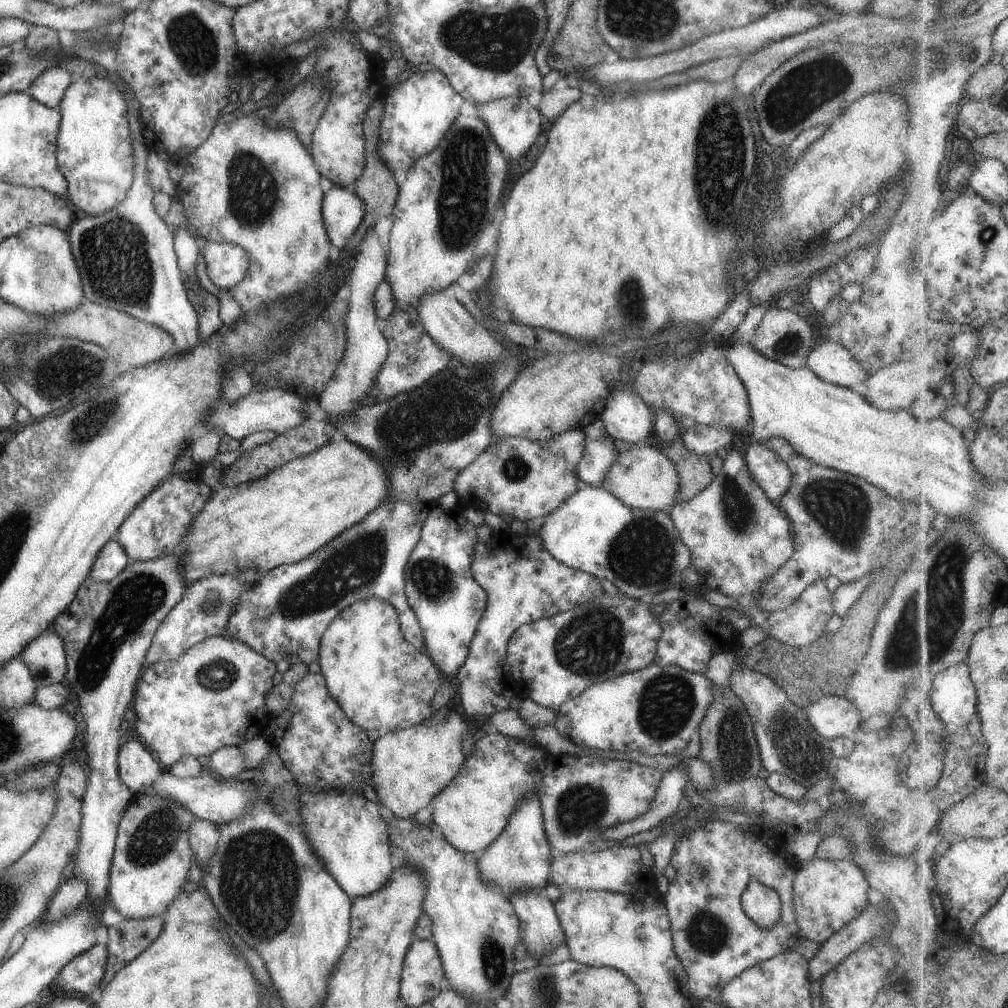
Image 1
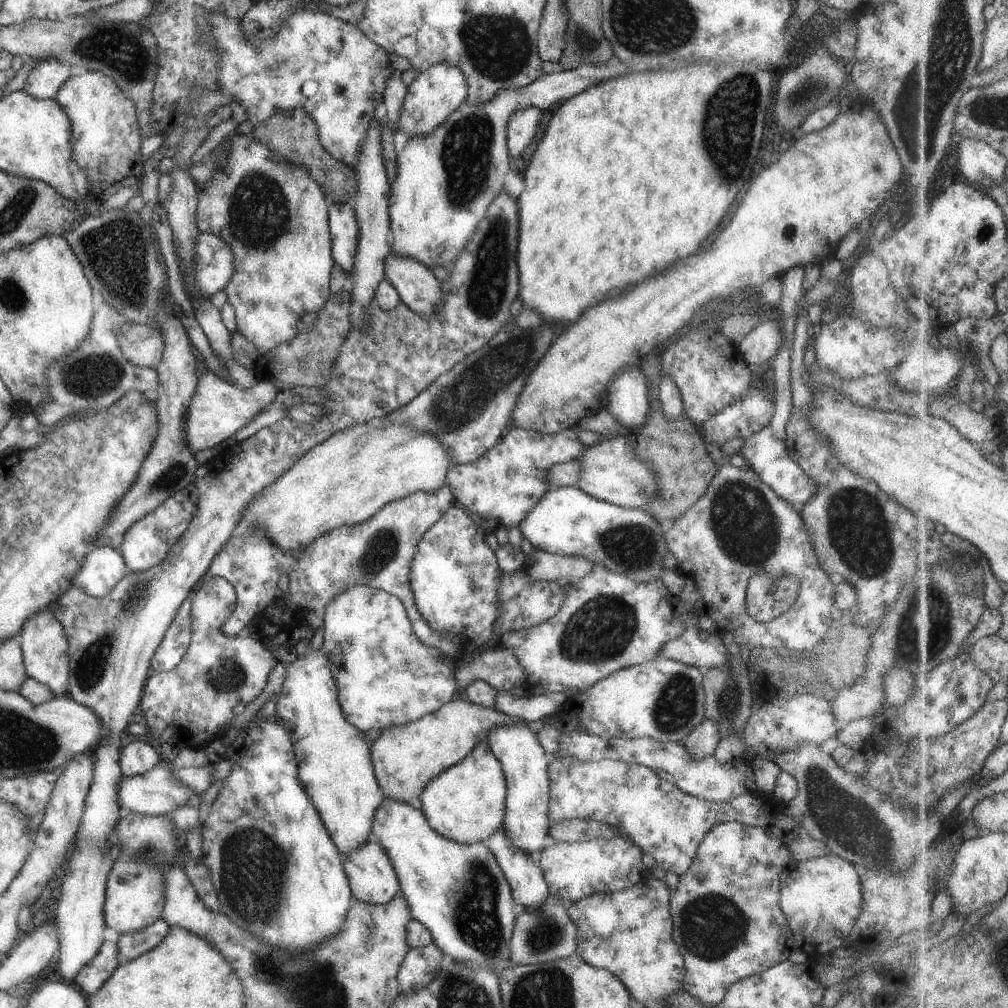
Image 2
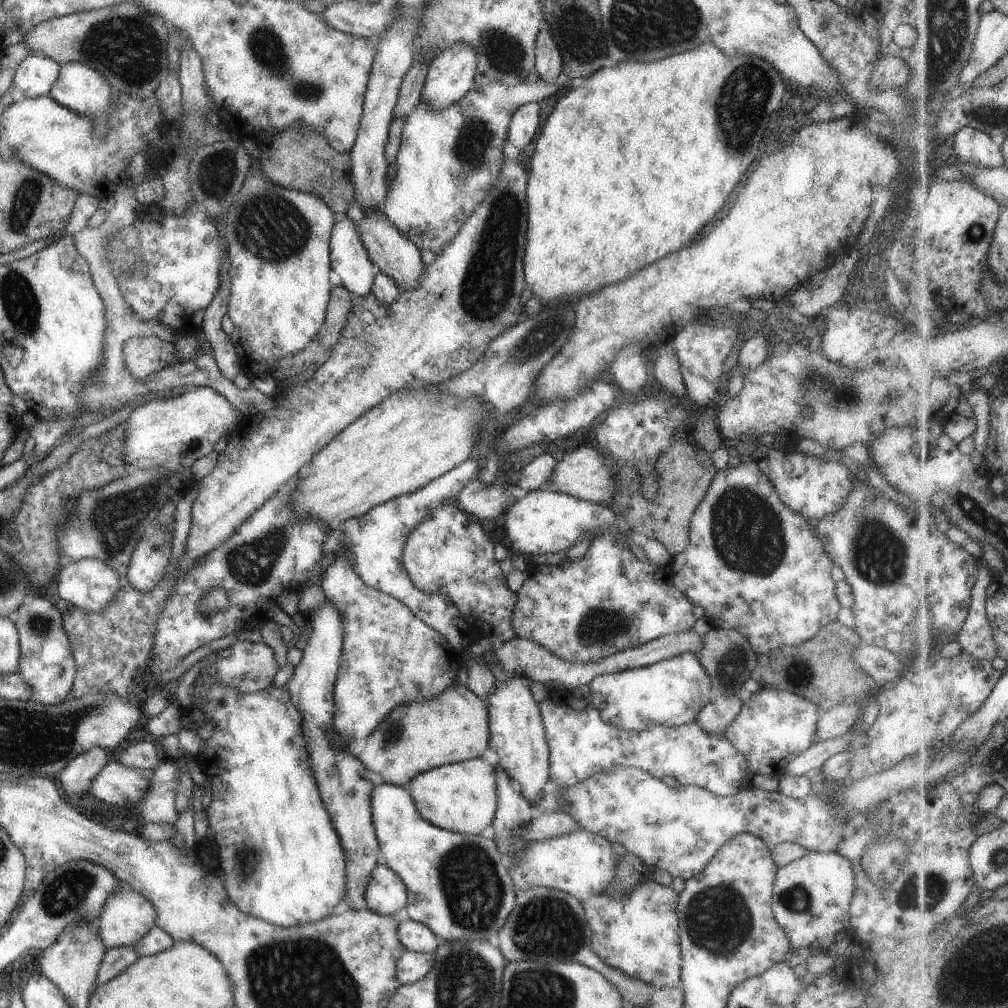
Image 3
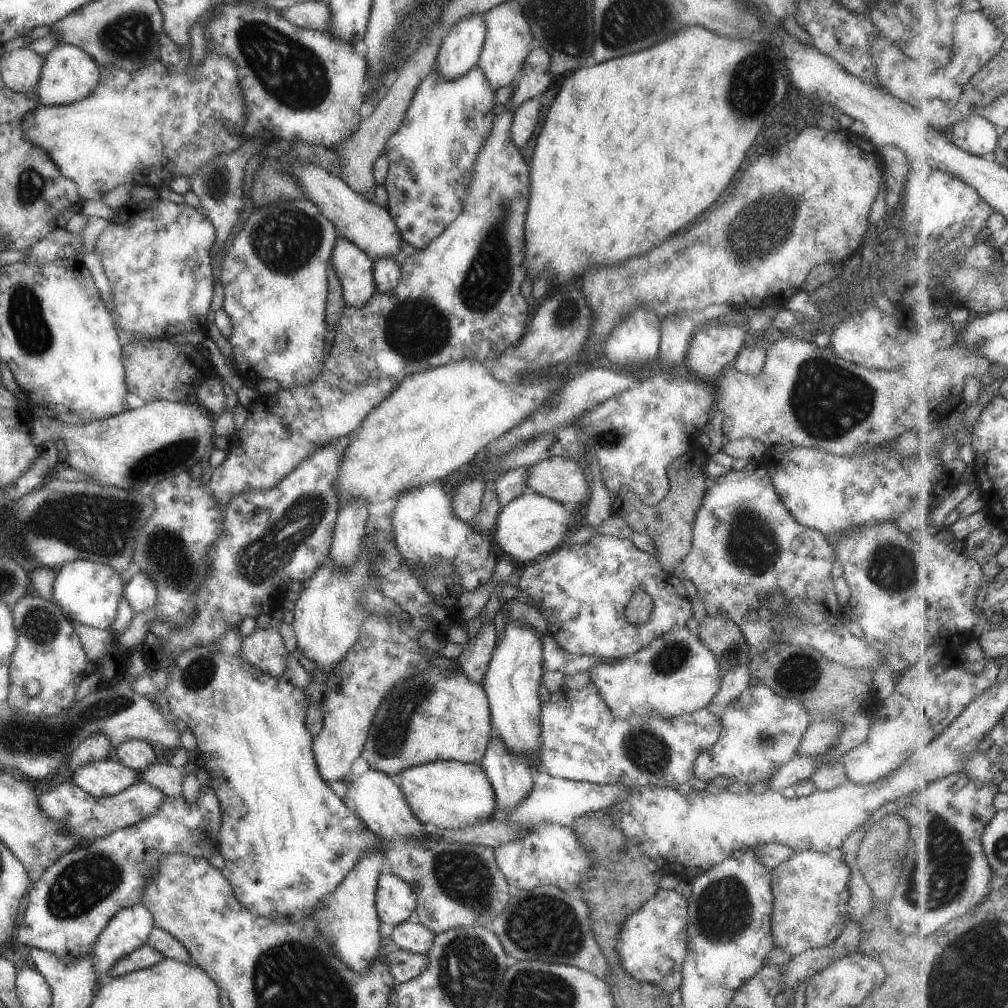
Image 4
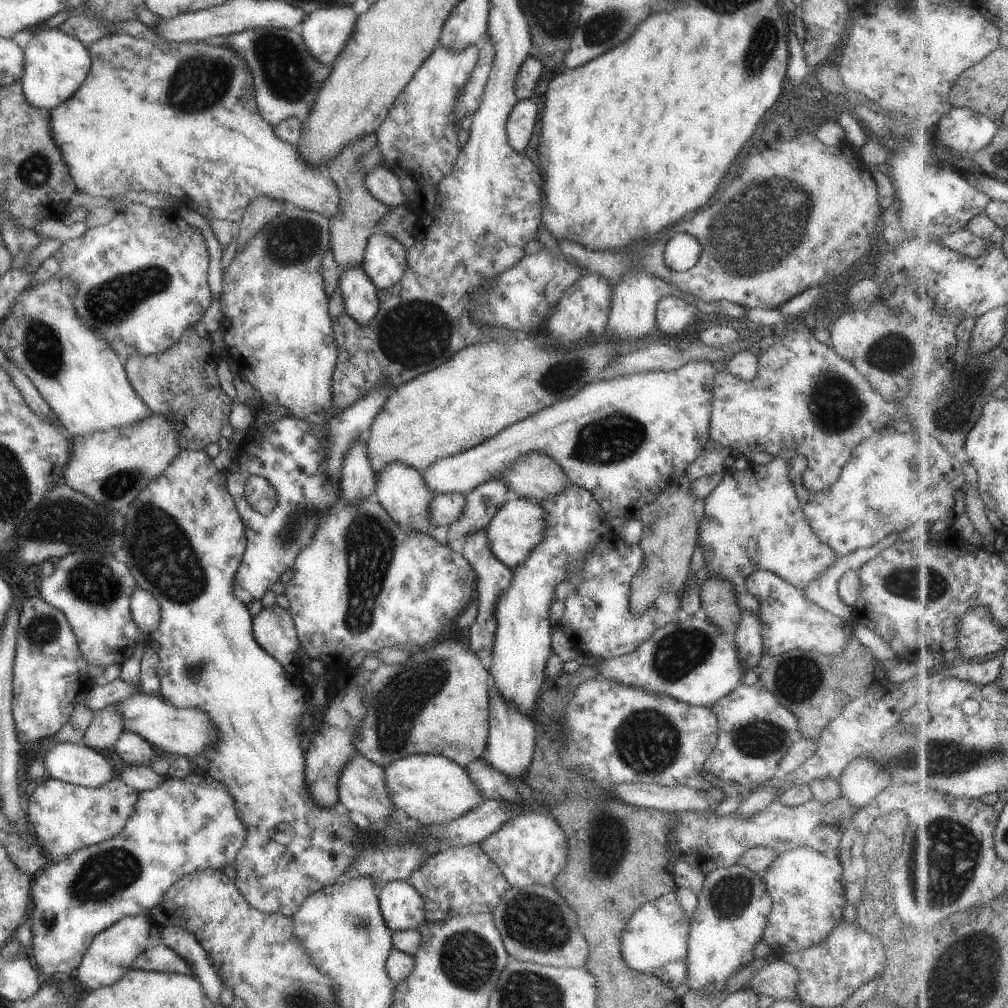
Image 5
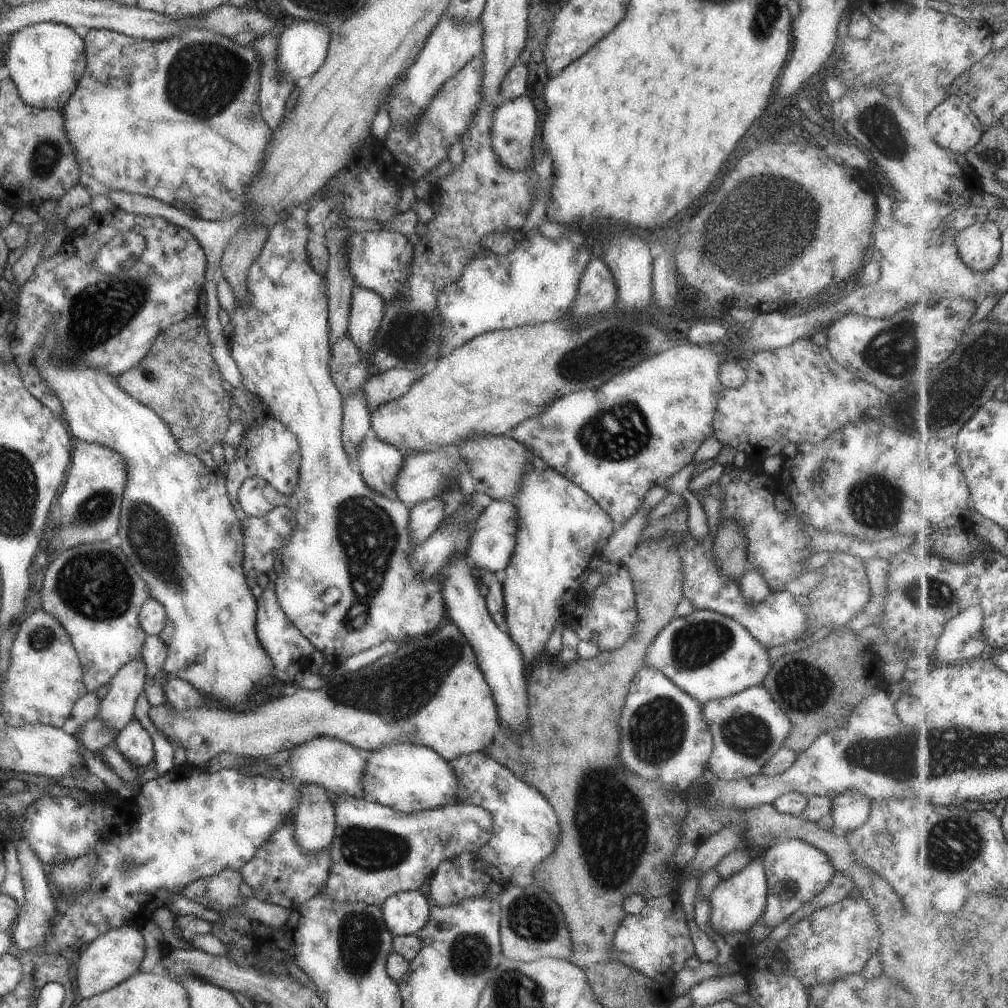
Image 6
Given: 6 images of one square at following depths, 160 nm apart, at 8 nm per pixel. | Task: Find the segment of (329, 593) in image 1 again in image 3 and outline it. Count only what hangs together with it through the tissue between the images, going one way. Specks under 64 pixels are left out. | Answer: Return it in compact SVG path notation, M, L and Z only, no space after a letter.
M467 458L454 466L446 473L439 475L435 480L413 492L395 497L368 510L361 517L348 518L340 521L338 528L329 531L322 542L321 558L312 570L313 574L308 582L303 584L319 585L322 574L334 559L334 555L342 553L351 563L353 572L361 579L364 585L379 590L387 596L395 598L404 604L421 622L424 622L431 630L440 634L446 640L447 646L457 656L464 653L478 632L473 628L473 622L452 605L442 594L436 599L429 593L419 590L408 577L403 568L401 551L406 536L418 525L435 507L441 503L450 502L454 496L469 482L476 478L478 461Z

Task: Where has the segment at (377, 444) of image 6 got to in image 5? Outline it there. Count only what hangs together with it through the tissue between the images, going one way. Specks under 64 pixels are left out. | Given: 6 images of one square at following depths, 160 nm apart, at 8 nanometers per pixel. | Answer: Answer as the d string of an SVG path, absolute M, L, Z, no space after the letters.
M390 462L379 473L374 474L374 494L376 500L388 514L388 518L407 531L417 531L431 536L434 526L429 520L429 505L435 496L434 492L422 481L417 469Z

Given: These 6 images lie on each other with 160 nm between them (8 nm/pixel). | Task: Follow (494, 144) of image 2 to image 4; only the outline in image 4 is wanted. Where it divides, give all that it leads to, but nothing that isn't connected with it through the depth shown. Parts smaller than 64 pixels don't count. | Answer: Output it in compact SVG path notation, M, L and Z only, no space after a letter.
M477 66L453 81L440 77L433 68L415 89L402 123L385 142L382 150L388 160L388 171L382 182L387 192L385 207L402 241L415 249L422 249L433 241L461 214L473 161L492 127L493 93L494 90Z

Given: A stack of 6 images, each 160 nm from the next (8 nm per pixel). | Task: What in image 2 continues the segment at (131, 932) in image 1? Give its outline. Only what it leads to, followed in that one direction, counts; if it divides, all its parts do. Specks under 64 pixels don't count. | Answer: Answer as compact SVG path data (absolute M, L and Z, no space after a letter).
M155 919L141 930L120 934L116 943L117 965L129 962L158 945L167 934L168 927L163 919Z

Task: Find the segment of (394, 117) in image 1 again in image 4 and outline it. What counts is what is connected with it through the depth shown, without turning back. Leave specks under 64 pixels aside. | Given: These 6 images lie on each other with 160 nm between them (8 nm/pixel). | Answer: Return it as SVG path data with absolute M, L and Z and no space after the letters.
M480 13L470 14L448 28L439 45L434 70L444 79L456 78L473 69L485 36Z

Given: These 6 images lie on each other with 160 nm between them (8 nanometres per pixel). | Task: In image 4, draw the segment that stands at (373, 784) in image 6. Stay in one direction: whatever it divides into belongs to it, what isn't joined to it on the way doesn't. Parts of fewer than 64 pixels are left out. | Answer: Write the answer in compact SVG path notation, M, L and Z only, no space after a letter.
M436 760L415 765L399 773L399 786L413 816L424 826L433 825L443 830L464 829L482 825L492 816L496 804L490 782L478 763Z

